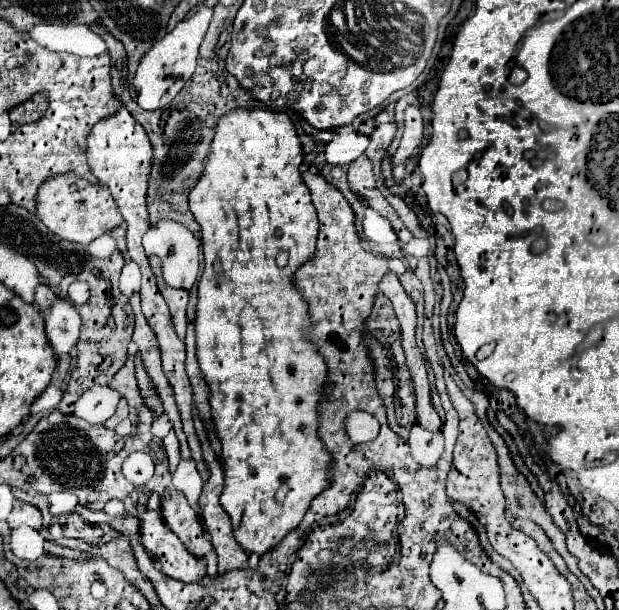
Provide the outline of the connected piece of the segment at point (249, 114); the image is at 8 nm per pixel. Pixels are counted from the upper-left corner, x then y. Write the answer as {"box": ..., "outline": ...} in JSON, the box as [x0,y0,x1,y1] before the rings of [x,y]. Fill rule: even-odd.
{"box":[189,108,329,556],"outline":[[[235,108],[229,114],[221,116],[215,126],[215,136],[211,142],[211,152],[207,156],[203,174],[195,188],[189,194],[189,208],[195,216],[195,220],[201,226],[201,242],[203,242],[203,254],[205,254],[205,270],[199,280],[199,304],[197,304],[197,320],[195,320],[195,332],[197,332],[197,358],[201,372],[209,384],[211,390],[211,410],[213,410],[213,420],[215,420],[215,430],[223,446],[223,470],[225,470],[225,488],[221,494],[221,506],[225,506],[227,514],[231,516],[233,522],[233,534],[235,540],[241,544],[241,548],[247,554],[257,554],[263,556],[269,552],[273,546],[277,546],[293,528],[299,526],[303,520],[311,500],[321,494],[327,488],[327,464],[329,464],[329,454],[325,452],[323,444],[317,438],[317,400],[321,398],[321,380],[325,380],[325,364],[321,356],[317,356],[315,348],[305,340],[303,330],[309,328],[309,318],[307,318],[307,304],[301,300],[297,290],[291,286],[293,272],[313,256],[315,252],[315,240],[317,240],[317,214],[315,206],[311,202],[311,192],[305,186],[299,164],[303,162],[303,148],[301,140],[297,136],[297,130],[291,122],[291,118],[285,112],[275,112],[275,110],[245,110],[245,108]],[[277,250],[287,250],[291,256],[291,262],[285,268],[279,268],[275,264],[275,254]],[[285,486],[287,496],[283,504],[275,502],[275,492]]]}

